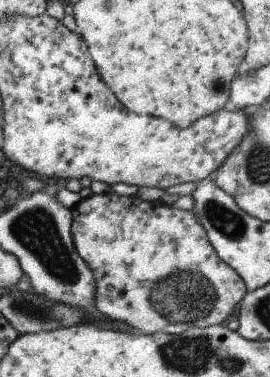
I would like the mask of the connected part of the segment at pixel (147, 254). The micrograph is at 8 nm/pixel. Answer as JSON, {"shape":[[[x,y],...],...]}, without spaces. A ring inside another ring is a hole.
{"shape":[[[112,190],[102,194],[81,199],[76,206],[71,209],[73,215],[71,234],[76,251],[82,256],[87,266],[92,270],[93,276],[97,281],[96,305],[98,311],[108,316],[112,320],[125,322],[135,327],[142,334],[167,333],[179,334],[186,331],[189,327],[205,328],[214,324],[221,324],[226,321],[230,314],[247,294],[247,287],[244,280],[216,253],[208,239],[204,226],[199,222],[197,215],[192,210],[178,209],[162,203],[148,203],[138,199],[138,209],[136,209],[136,197],[118,197]]]}

